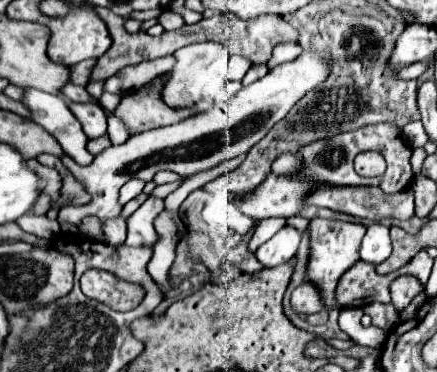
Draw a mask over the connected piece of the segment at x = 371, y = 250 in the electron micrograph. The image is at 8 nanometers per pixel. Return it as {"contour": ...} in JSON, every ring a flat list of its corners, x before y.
{"contour":[[371,224,359,248,359,260,367,264,381,264,391,256,391,238,389,228,381,224]]}

